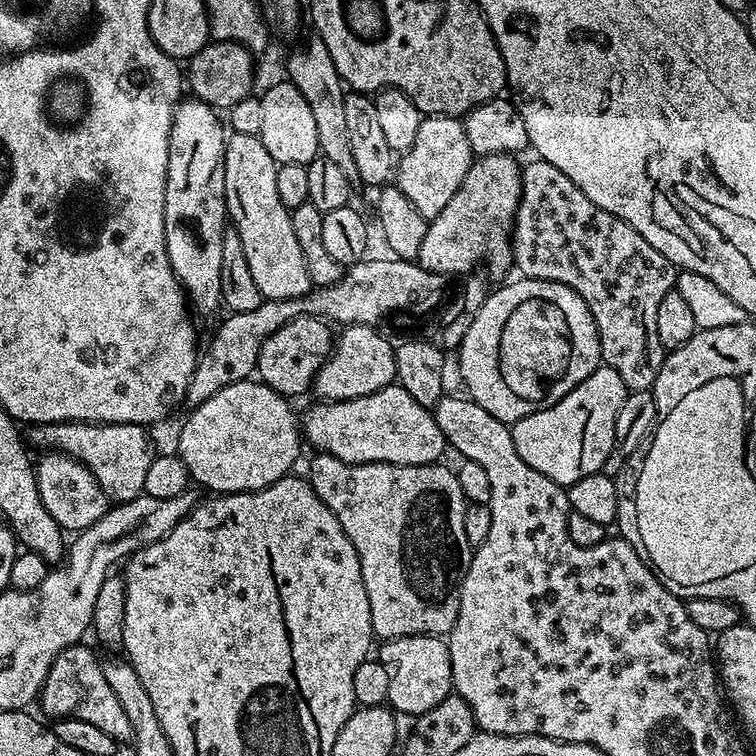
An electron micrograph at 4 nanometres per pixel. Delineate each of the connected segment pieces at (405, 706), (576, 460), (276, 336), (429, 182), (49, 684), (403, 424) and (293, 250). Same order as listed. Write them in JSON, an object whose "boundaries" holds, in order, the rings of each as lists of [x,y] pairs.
{"boundaries":[[[[398,636],[388,638],[378,653],[381,664],[390,671],[387,703],[397,713],[417,718],[438,706],[453,691],[452,667],[447,643],[439,636]]],[[[607,366],[595,368],[560,400],[537,407],[535,412],[526,414],[511,425],[514,450],[528,466],[534,466],[540,474],[546,474],[546,478],[561,486],[573,484],[578,482],[578,478],[599,472],[605,467],[603,464],[607,462],[608,455],[616,448],[616,419],[618,410],[622,410],[625,395],[624,379],[620,377],[618,370]]],[[[299,315],[287,320],[281,328],[269,332],[258,350],[258,362],[256,363],[256,372],[263,383],[269,384],[276,392],[283,396],[295,398],[304,391],[311,389],[314,384],[316,371],[327,357],[334,344],[333,333],[328,333],[329,325],[319,316]]],[[[428,114],[421,119],[414,144],[398,160],[398,183],[416,209],[426,218],[437,216],[454,198],[470,170],[474,153],[467,123],[458,116]]],[[[73,646],[57,654],[48,671],[48,677],[44,680],[42,689],[44,708],[52,718],[74,716],[82,722],[90,722],[90,726],[98,726],[98,730],[110,734],[110,738],[114,741],[131,741],[134,733],[130,726],[130,718],[126,718],[122,702],[118,702],[114,690],[110,690],[106,677],[102,675],[98,656],[84,647]]],[[[393,382],[372,392],[368,396],[359,396],[353,400],[324,402],[312,412],[306,424],[306,436],[318,444],[318,448],[331,453],[348,464],[434,464],[441,459],[446,441],[435,415],[427,407],[415,401],[399,383]]],[[[232,132],[224,146],[224,190],[230,194],[228,216],[242,238],[246,262],[265,300],[291,300],[301,295],[300,280],[308,276],[302,246],[294,234],[292,213],[280,200],[277,163],[259,135]]]]}

